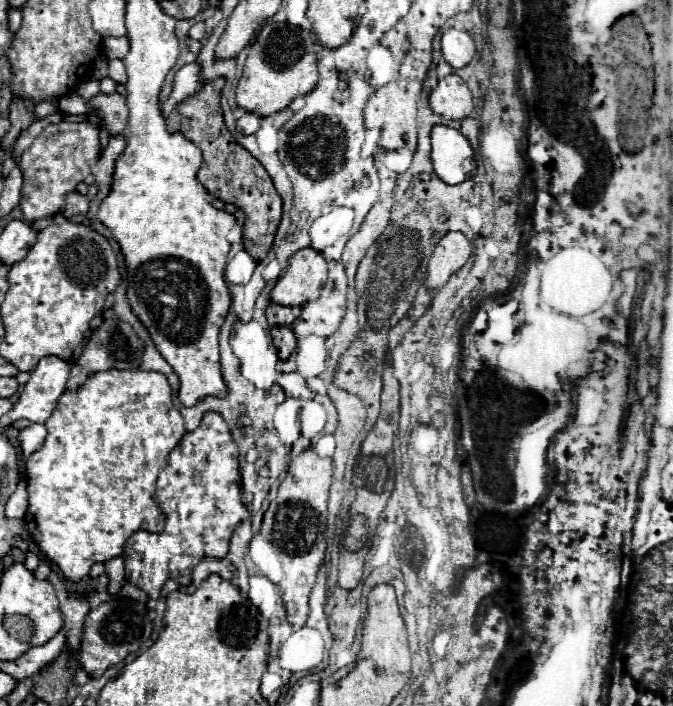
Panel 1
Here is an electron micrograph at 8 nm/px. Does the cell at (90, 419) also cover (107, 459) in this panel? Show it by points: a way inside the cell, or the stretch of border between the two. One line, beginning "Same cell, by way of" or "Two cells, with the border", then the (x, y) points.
Same cell, by way of (114, 418)

